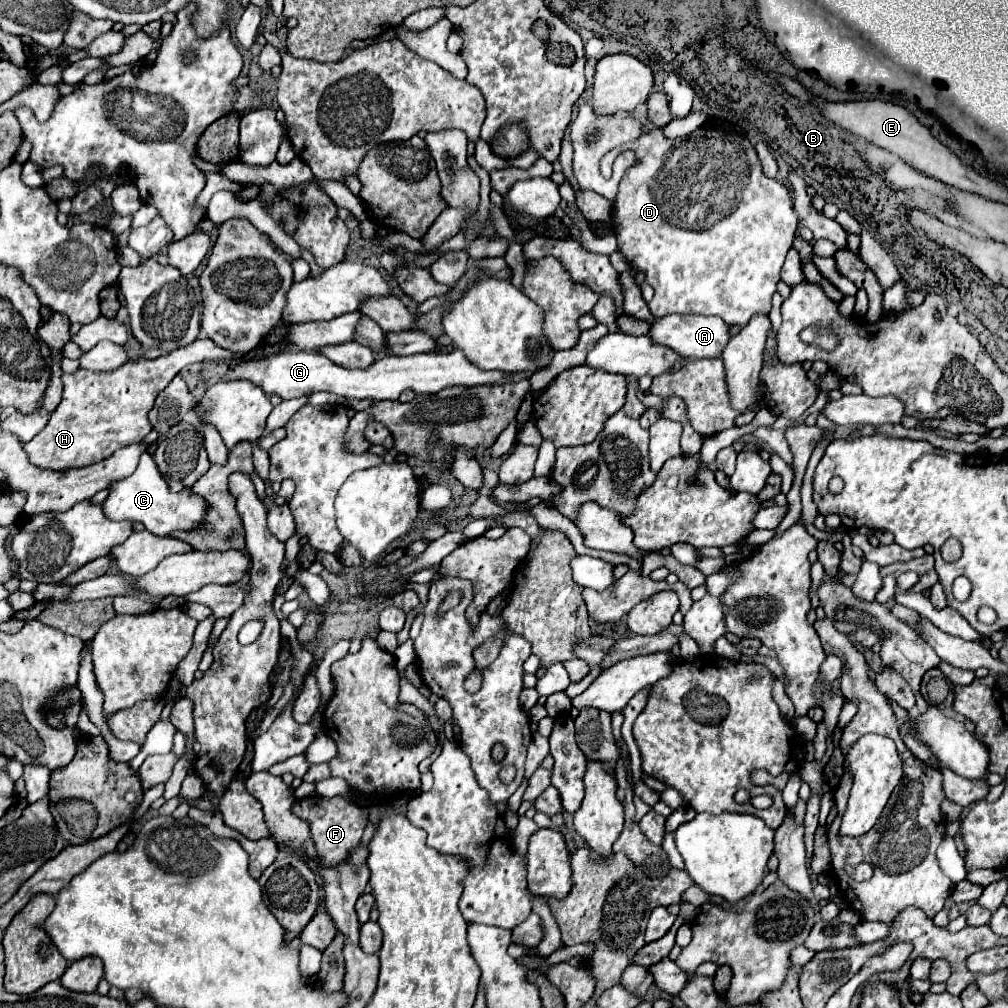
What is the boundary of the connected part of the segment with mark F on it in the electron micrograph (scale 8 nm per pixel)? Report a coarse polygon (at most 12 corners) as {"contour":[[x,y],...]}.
{"contour":[[347,796],[301,798],[317,872],[337,868],[359,846],[367,808]]}

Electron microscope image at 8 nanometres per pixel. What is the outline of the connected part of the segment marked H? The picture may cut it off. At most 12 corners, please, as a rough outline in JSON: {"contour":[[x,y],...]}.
{"contour":[[197,338],[113,372],[63,374],[61,404],[25,444],[51,470],[83,468],[151,432],[181,368],[233,352]]}

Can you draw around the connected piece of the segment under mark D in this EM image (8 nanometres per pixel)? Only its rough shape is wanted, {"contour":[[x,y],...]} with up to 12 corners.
{"contour":[[659,128],[611,220],[655,318],[769,314],[799,218],[747,138]]}

